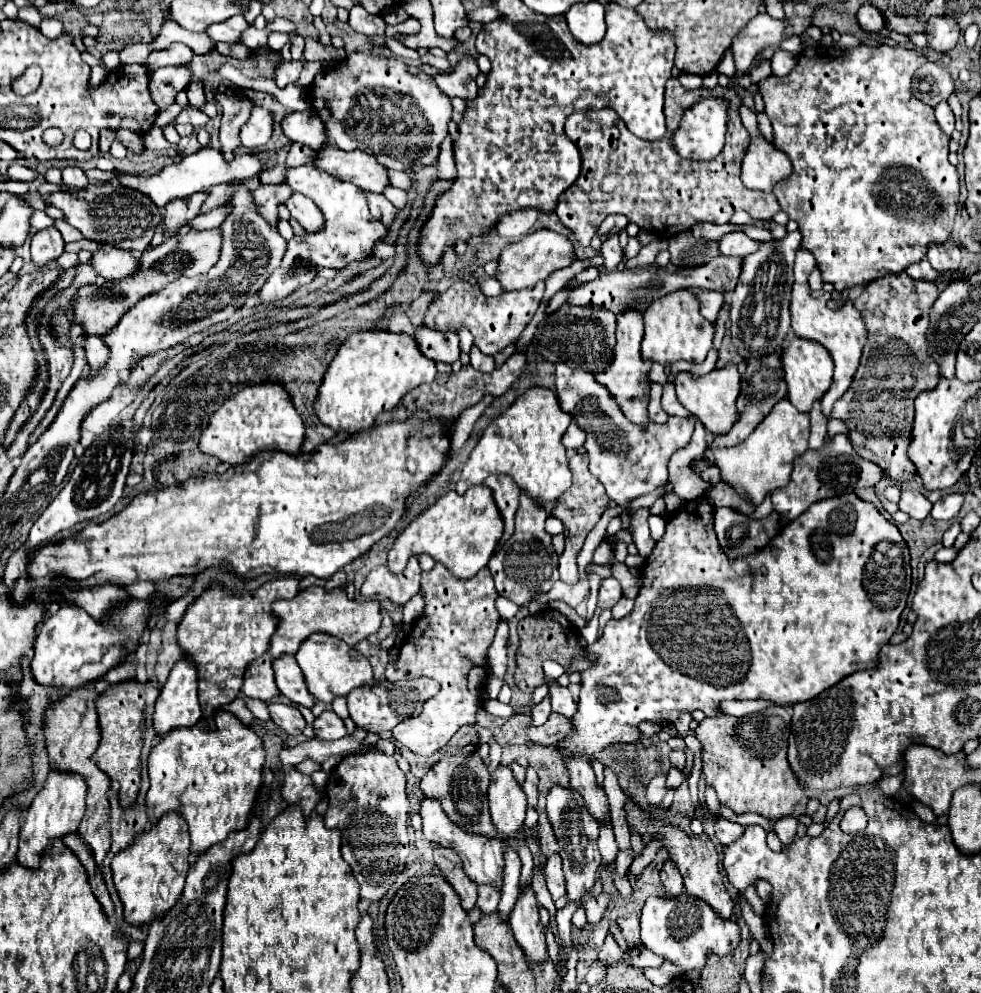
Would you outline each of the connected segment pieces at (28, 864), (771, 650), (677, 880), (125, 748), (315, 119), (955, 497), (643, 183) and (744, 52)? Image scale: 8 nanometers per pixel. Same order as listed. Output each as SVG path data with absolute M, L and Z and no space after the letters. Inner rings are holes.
M52 770L48 774L44 788L38 792L30 808L24 812L16 862L30 870L40 868L40 856L46 852L52 840L64 838L78 830L84 816L84 798L86 798L86 782L82 782L82 778L78 778L76 774L62 774Z
M844 494L838 498L828 498L822 502L816 502L800 514L794 522L786 524L780 528L776 538L758 554L746 556L746 558L736 558L730 560L722 554L722 548L718 546L716 534L714 534L714 508L710 502L702 496L698 500L686 502L678 514L674 514L668 524L666 524L666 534L662 540L656 542L652 554L646 558L646 564L642 568L642 588L636 598L634 610L622 618L622 620L608 620L604 626L604 632L596 644L592 644L588 650L598 654L598 660L594 662L592 668L582 672L582 690L580 690L580 702L578 710L572 716L572 734L566 736L556 744L560 754L564 758L572 756L584 756L592 758L596 752L608 748L610 744L618 742L636 742L640 740L640 730L638 724L644 720L656 722L656 724L672 724L680 712L688 710L702 710L706 716L716 716L716 706L724 700L770 700L774 704L796 704L796 702L806 702L826 688L838 684L842 678L864 670L864 668L874 668L880 664L880 648L888 644L892 634L896 632L900 624L902 610L906 608L906 600L910 594L912 586L912 576L910 576L910 554L908 546L900 534L900 530L888 522L874 504L860 500L856 494ZM888 540L888 548L876 548L880 542Z
M670 858L664 860L664 866L660 870L660 878L662 878L662 884L666 888L666 896L678 896L678 894L684 892L682 876L680 876L676 864Z
M124 680L116 686L110 686L96 698L98 710L98 728L100 728L100 744L92 756L102 772L106 772L112 780L120 784L120 804L122 808L130 808L136 802L140 788L140 748L142 748L142 720L148 704L154 704L160 694L160 686L152 686L150 682L140 684L136 680Z
M312 108L286 116L282 122L282 130L290 140L308 144L314 150L322 150L322 146L328 144L326 126Z
M948 494L934 504L930 514L936 520L950 520L950 518L958 516L962 504L964 504L964 494Z
M669 78L665 85L664 116L668 126L678 126L684 114L684 106L692 106L700 98L726 98L728 100L728 130L724 150L710 162L684 160L676 154L672 142L664 136L660 140L636 138L622 118L610 108L574 112L566 120L566 134L580 146L582 174L558 202L560 222L574 232L576 240L586 248L598 226L610 214L624 214L630 222L644 230L652 230L656 236L666 238L690 230L696 222L728 224L736 210L746 210L754 220L770 220L778 210L774 194L762 194L742 186L740 170L750 134L742 126L738 106L742 100L730 88L716 86L714 90L686 90L678 78Z
M758 14L752 18L742 34L734 36L730 44L730 54L734 56L736 74L748 74L756 52L766 46L774 46L784 36L784 30L788 28L786 20L774 20L768 14Z

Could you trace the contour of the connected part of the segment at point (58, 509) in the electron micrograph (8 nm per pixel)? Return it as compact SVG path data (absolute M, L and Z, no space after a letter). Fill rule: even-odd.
M110 426L84 452L84 456L78 460L74 472L70 474L66 486L52 500L52 504L42 512L42 516L34 522L34 526L30 530L30 536L28 536L28 542L18 552L14 552L8 560L8 566L4 570L4 582L14 588L14 598L18 598L18 602L20 602L20 596L26 594L26 588L28 588L26 564L30 560L30 552L36 546L44 546L44 544L54 542L58 532L68 530L78 522L98 518L98 516L106 514L108 510L112 510L114 504L122 498L122 490L124 490L126 476L130 472L132 456L134 456L134 436L132 436L132 432L124 434L120 428L114 428L114 426Z

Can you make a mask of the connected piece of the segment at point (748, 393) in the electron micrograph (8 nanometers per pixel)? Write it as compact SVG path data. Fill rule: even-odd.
M776 350L772 354L762 356L760 360L752 360L752 364L748 364L746 372L742 374L742 396L738 396L738 410L740 410L740 422L734 424L734 428L724 434L724 436L716 436L712 448L720 448L720 446L736 446L740 444L744 438L750 436L750 432L768 416L768 412L774 408L776 402L780 402L782 398L786 398L786 380L784 380L784 368L782 368L782 350Z

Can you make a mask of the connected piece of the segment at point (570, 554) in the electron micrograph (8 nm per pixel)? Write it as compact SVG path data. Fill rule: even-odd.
M576 454L574 458L570 458L570 470L574 474L572 476L572 486L570 486L570 490L566 494L562 494L562 498L558 498L552 514L558 516L564 522L564 526L566 526L566 530L564 530L566 550L560 556L560 580L566 582L566 584L576 584L578 578L580 578L578 566L576 566L576 556L578 556L588 532L596 526L596 522L604 514L604 510L608 508L610 498L606 498L606 492L602 490L602 484L590 474L586 454Z

